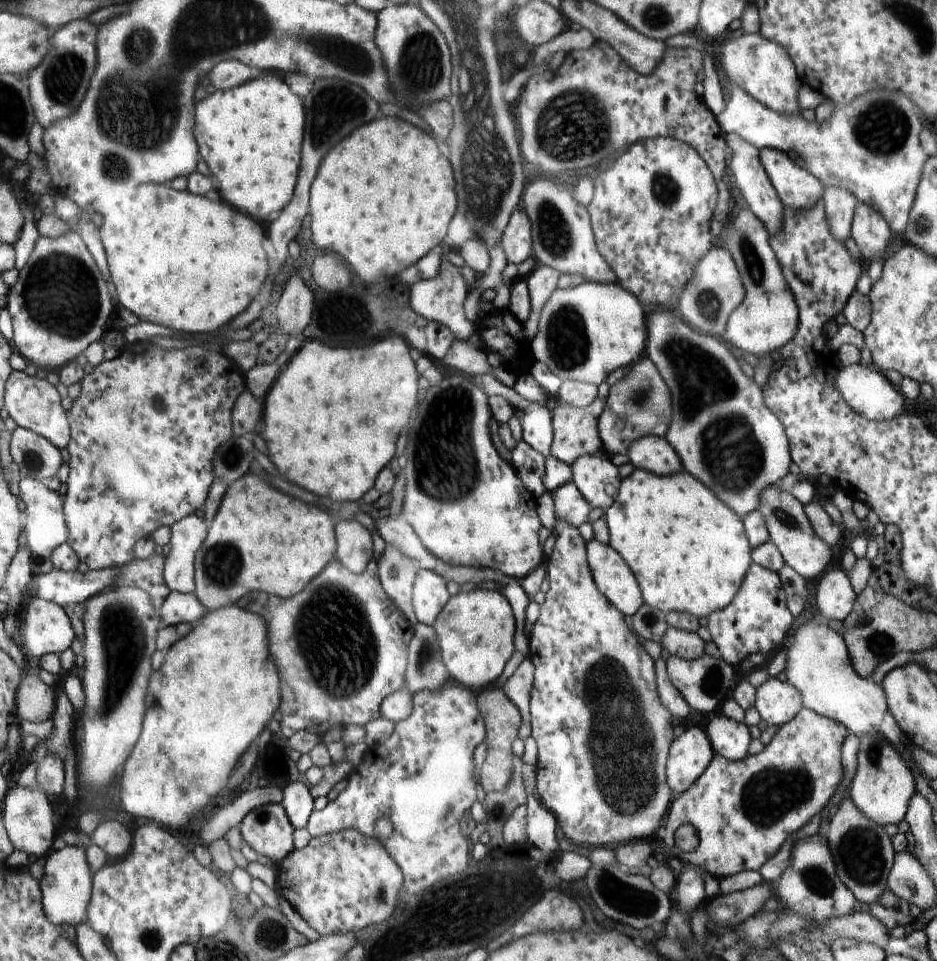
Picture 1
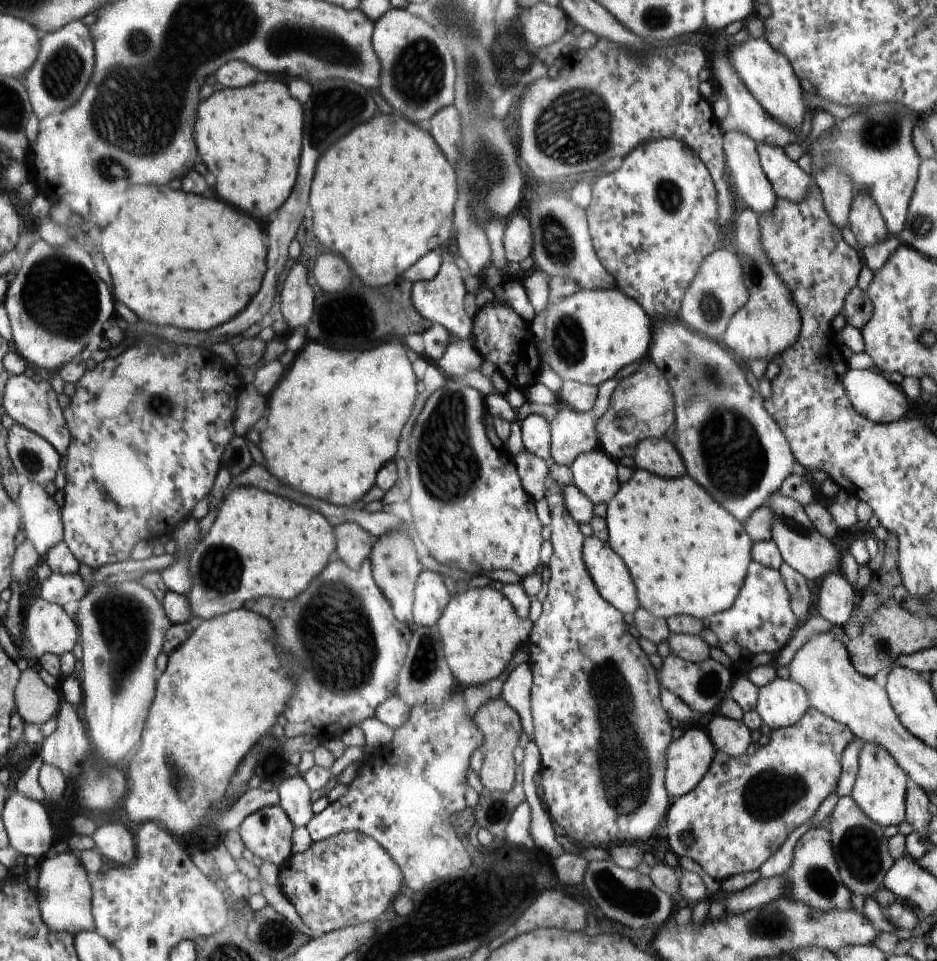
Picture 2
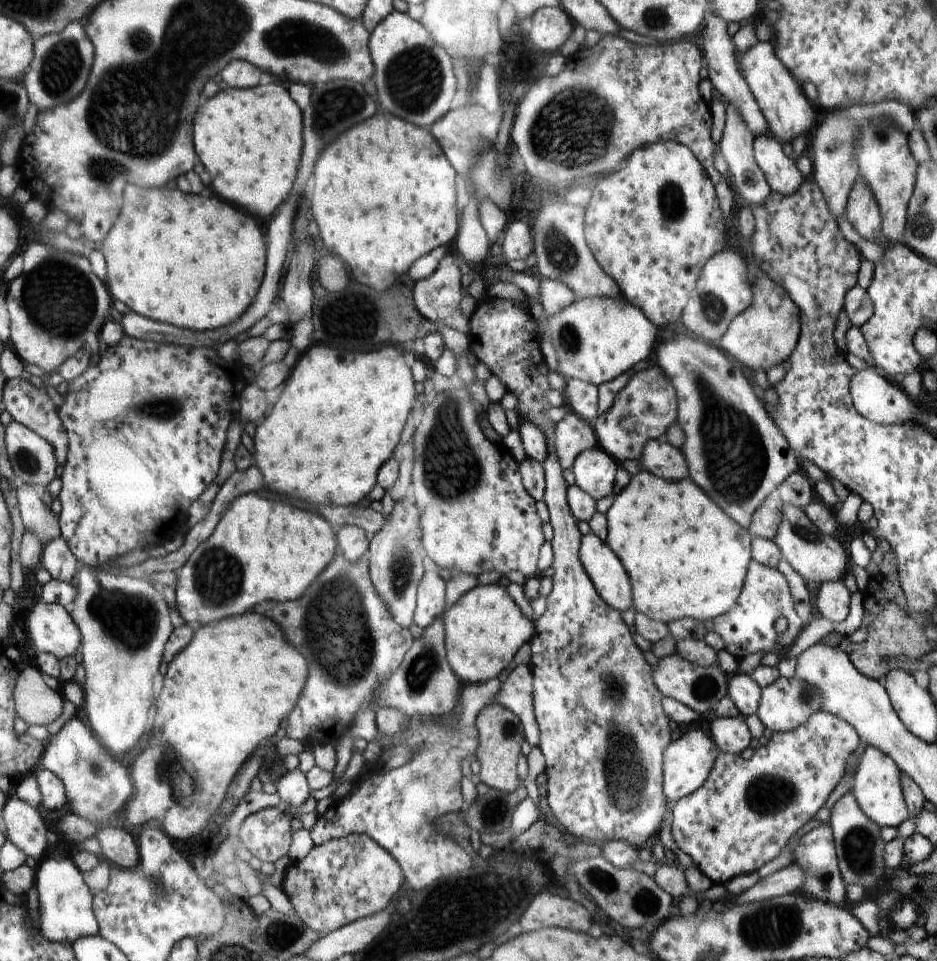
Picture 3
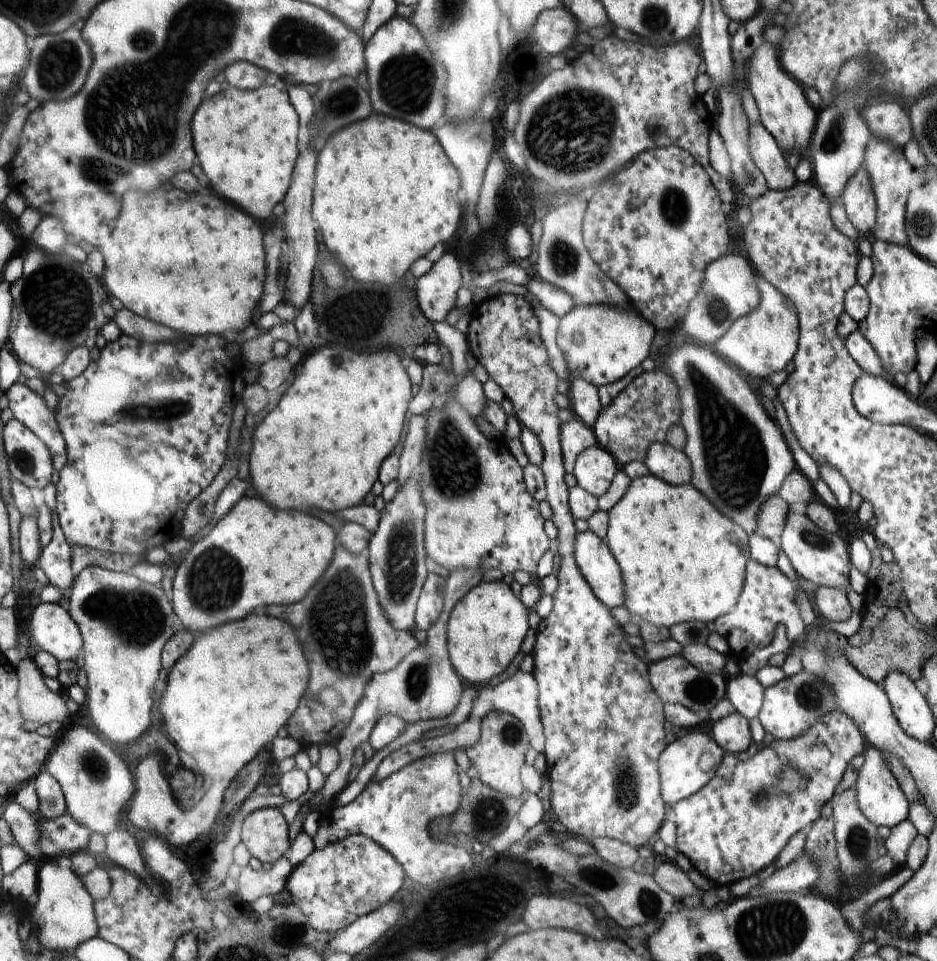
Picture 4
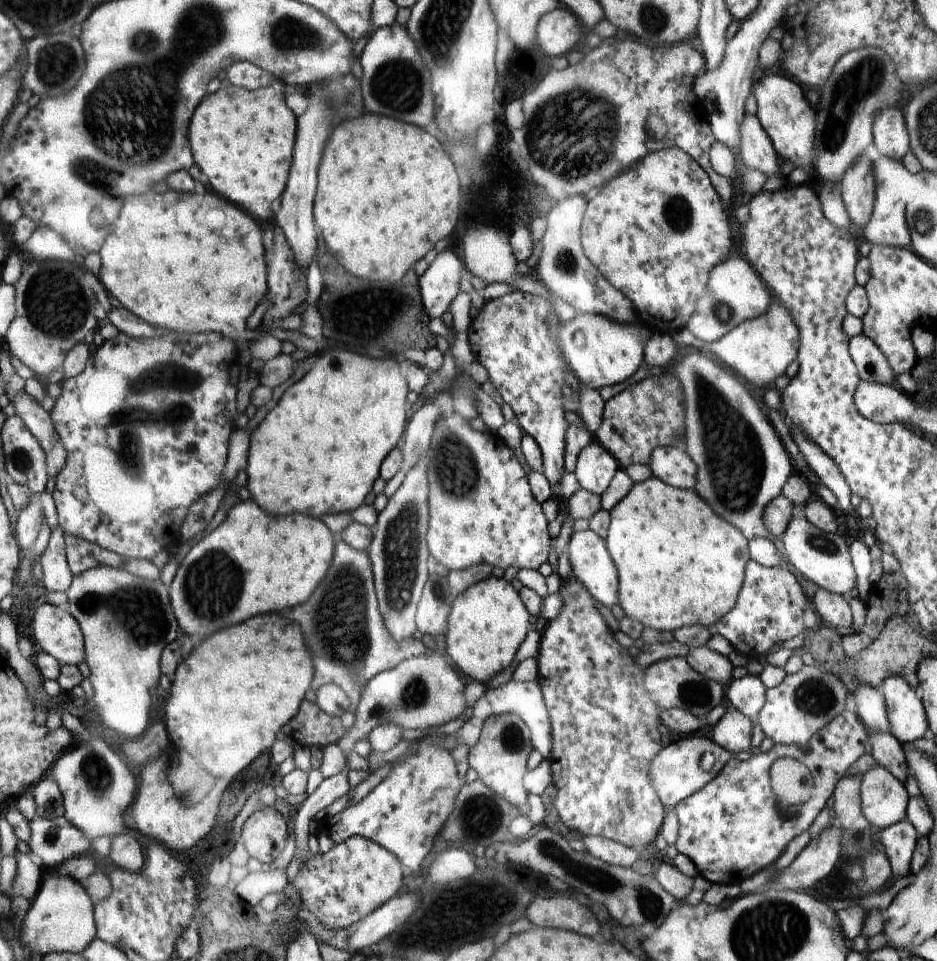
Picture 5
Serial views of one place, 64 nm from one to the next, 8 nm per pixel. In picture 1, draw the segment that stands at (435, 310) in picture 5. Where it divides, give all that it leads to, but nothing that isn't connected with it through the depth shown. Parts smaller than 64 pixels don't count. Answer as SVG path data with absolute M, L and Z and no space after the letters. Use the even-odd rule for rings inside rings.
M448 260L440 263L438 276L432 280L421 280L411 285L411 306L420 316L428 321L440 322L446 328L452 329L452 334L457 339L467 341L472 336L472 324L464 316L464 302L468 298L468 288L460 270Z

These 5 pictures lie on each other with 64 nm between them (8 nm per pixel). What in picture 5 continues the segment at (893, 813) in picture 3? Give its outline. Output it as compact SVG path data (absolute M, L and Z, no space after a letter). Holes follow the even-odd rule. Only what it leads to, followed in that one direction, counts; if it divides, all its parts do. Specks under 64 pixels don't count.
M881 765L861 776L861 806L872 826L885 829L907 818L909 794L904 784Z

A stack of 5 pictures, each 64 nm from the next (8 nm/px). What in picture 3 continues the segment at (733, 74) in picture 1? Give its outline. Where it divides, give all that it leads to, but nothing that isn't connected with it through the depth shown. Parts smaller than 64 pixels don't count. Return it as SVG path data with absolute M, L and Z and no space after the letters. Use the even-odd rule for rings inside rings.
M758 41L748 52L740 56L740 70L751 87L752 94L758 100L760 110L770 123L771 133L774 137L784 140L792 140L794 136L808 132L814 124L814 110L810 108L806 96L802 94L794 75L788 72L782 60L778 60L775 48L770 41Z

